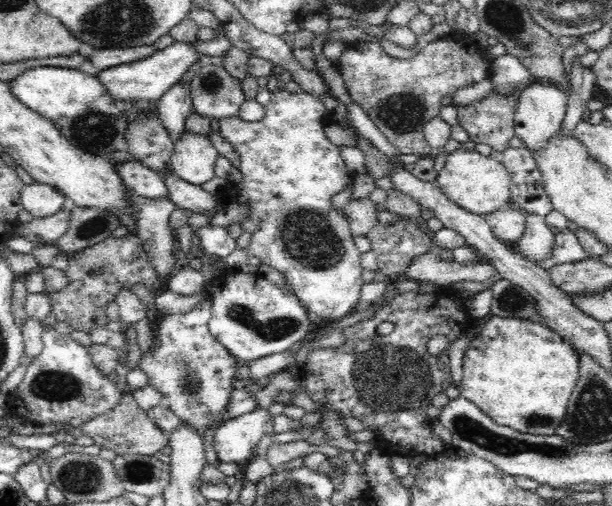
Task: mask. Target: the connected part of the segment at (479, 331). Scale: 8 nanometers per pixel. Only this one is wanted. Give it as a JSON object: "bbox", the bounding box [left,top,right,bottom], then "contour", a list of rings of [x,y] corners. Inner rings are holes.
{"bbox":[460,315,579,434],"contour":[[[489,315],[475,319],[472,325],[476,327],[476,333],[462,358],[460,395],[474,402],[500,426],[513,427],[524,434],[556,434],[563,424],[567,402],[579,378],[579,352],[551,327],[534,319]]]}

